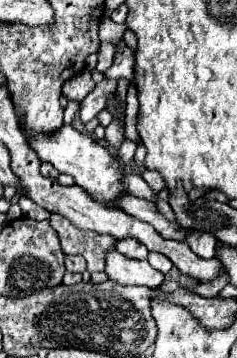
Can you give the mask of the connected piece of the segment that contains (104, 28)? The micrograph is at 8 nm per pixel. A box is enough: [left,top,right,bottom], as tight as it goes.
[99,17,127,45]

